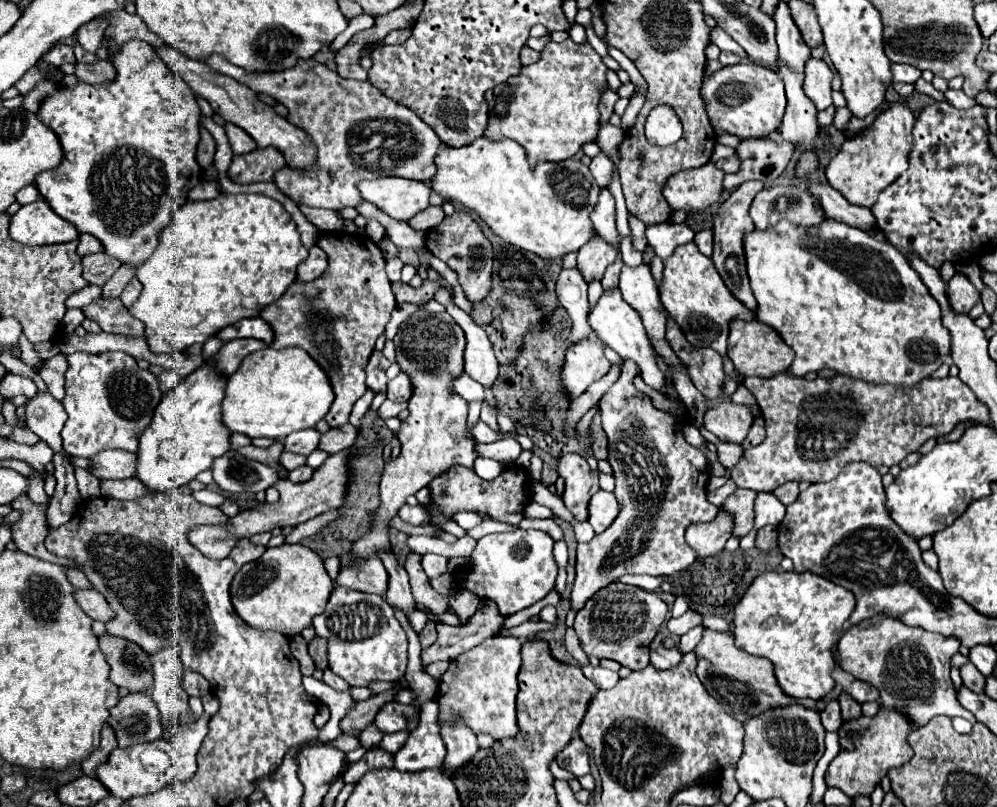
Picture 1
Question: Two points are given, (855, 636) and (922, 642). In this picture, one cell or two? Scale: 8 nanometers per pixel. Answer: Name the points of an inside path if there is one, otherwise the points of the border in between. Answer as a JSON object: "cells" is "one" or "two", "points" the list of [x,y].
{"cells":"one","points":[[884,646]]}

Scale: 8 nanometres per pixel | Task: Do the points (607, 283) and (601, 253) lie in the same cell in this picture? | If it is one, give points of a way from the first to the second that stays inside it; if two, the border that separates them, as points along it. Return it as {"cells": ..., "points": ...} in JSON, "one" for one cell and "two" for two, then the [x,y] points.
{"cells":"two","points":[[600,281],[602,280],[602,277],[604,276],[606,269],[610,265],[612,265],[614,261],[617,261],[618,257]]}

